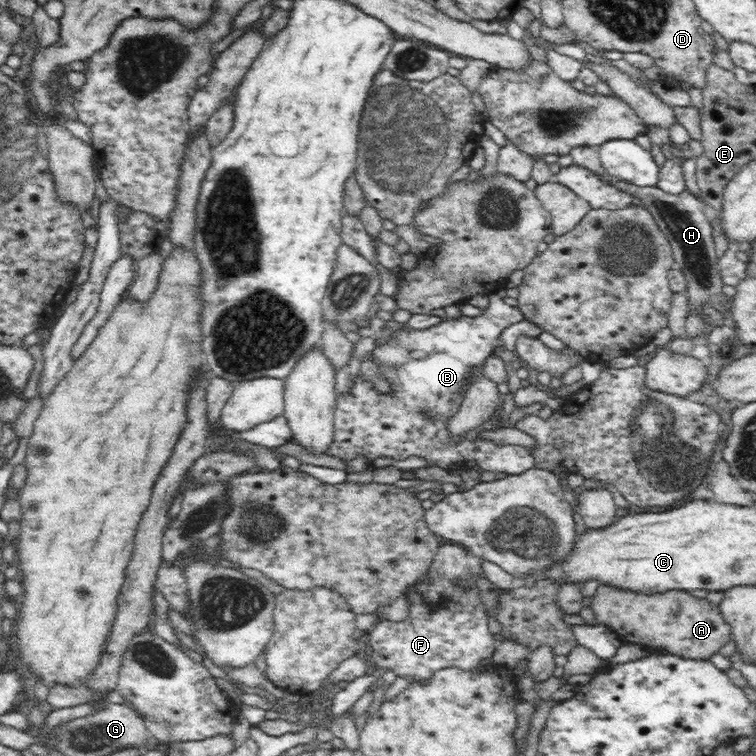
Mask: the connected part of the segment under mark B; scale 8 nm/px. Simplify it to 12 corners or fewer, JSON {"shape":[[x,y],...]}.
{"shape":[[480,316],[384,333],[337,397],[325,454],[442,470],[535,468],[526,447],[453,436],[478,366],[524,320]]}

